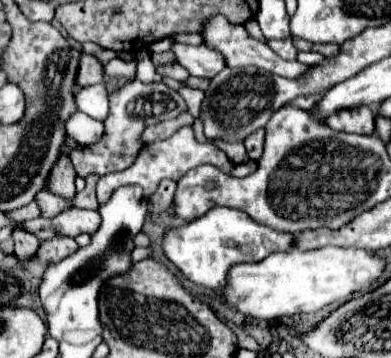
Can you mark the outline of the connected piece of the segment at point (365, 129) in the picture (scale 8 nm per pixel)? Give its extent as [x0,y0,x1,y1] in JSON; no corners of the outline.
[326,107,374,135]

